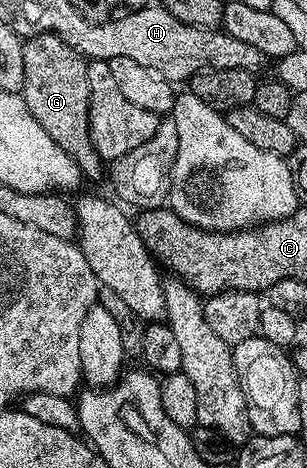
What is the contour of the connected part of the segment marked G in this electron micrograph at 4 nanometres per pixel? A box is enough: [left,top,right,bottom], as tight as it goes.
[21,35,104,182]

